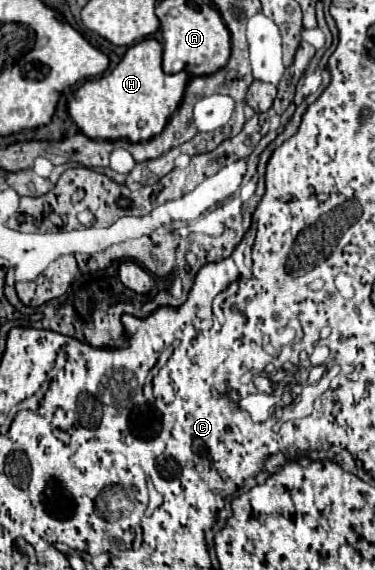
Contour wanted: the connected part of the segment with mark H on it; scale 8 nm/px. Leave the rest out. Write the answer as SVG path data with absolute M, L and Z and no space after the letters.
M143 39L127 49L123 59L111 73L87 81L77 89L73 103L69 101L67 105L67 111L71 121L85 137L105 141L127 139L131 143L139 143L149 141L163 131L169 117L175 113L183 99L189 75L167 75L161 69L161 53L163 47L159 41Z

